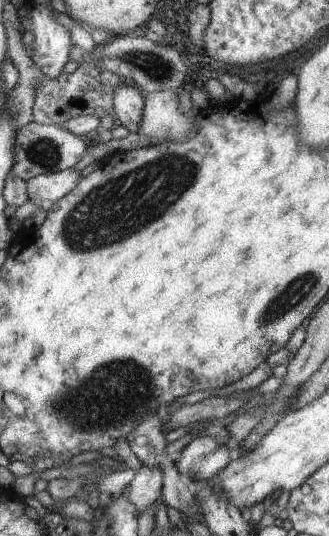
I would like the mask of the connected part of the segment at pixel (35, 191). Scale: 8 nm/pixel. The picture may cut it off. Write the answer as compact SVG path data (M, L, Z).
M73 168L53 174L34 175L26 180L27 196L36 204L56 203L71 192L80 180L80 170Z

